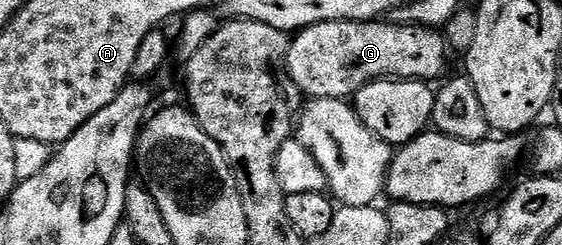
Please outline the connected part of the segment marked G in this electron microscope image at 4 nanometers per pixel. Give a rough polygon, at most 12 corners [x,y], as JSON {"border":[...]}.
{"border":[[328,21],[290,39],[303,96],[349,100],[376,79],[441,80],[432,27]]}

